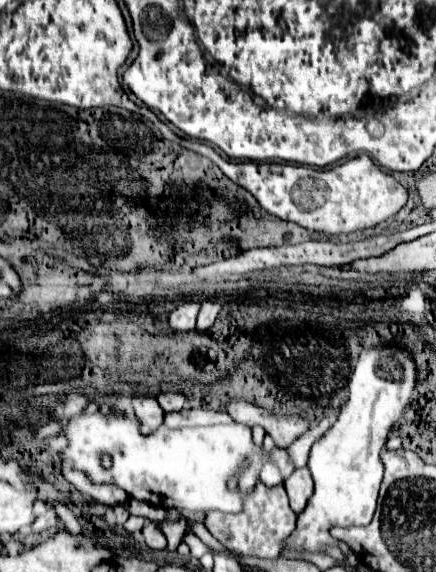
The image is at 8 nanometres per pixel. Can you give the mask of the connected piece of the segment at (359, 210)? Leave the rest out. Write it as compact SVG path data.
M181 140L181 146L207 156L221 172L257 196L259 204L281 220L295 222L307 230L327 234L349 234L355 230L373 228L389 216L397 214L407 202L407 190L389 174L381 172L369 156L361 154L333 168L305 168L293 164L249 164L231 162L219 156L211 146L191 140Z

